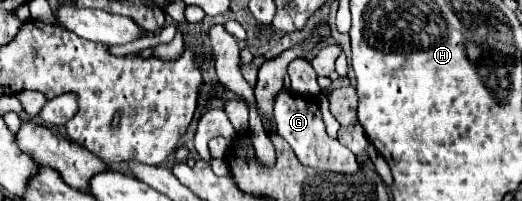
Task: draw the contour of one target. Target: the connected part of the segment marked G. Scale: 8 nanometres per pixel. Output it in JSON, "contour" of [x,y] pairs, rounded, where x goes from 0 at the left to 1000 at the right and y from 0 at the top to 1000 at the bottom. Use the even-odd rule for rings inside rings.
{"contour":[[[538,453],[523,512],[523,562],[527,562],[527,632],[531,632],[531,672],[538,672],[557,741],[565,751],[569,791],[580,821],[592,821],[600,841],[623,841],[623,851],[642,851],[642,861],[680,861],[688,841],[688,811],[680,791],[680,771],[657,731],[646,692],[634,692],[623,662],[623,612],[615,592],[615,552],[611,522],[603,502],[592,502],[577,473],[565,463],[550,463]]]}

